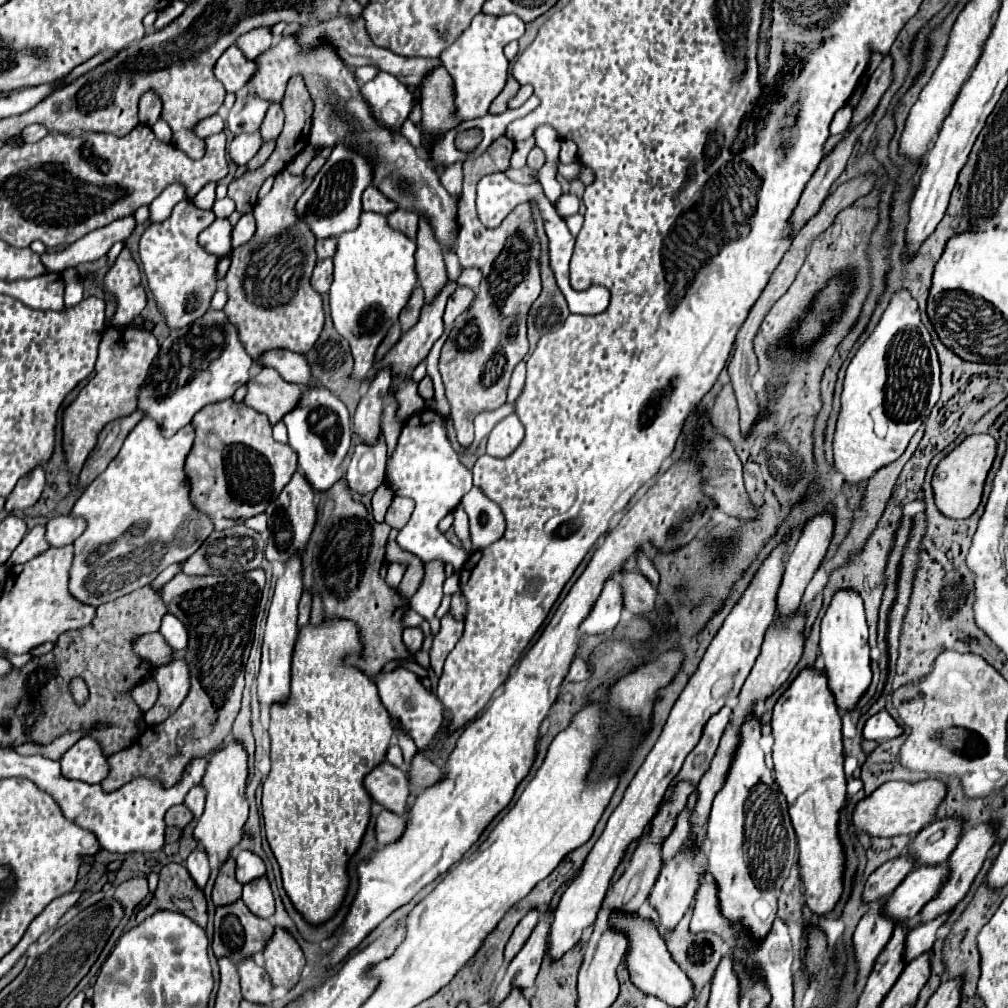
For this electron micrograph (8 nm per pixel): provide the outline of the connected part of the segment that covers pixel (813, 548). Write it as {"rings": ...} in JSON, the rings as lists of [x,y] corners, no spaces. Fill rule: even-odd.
{"rings":[[[820,514],[820,516],[814,516],[812,522],[806,526],[806,530],[802,532],[800,540],[796,542],[792,554],[788,556],[788,562],[784,566],[784,574],[782,574],[782,584],[778,588],[778,596],[776,596],[776,616],[782,616],[782,618],[790,618],[798,606],[800,606],[800,600],[804,596],[804,590],[808,586],[808,582],[812,580],[814,572],[818,570],[818,566],[822,564],[824,556],[826,556],[826,550],[830,546],[830,540],[832,540],[832,530],[834,530],[834,522],[832,522],[832,516],[830,514]]]}

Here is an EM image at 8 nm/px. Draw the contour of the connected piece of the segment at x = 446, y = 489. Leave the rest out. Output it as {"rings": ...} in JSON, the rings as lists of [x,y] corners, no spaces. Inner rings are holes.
{"rings":[[[424,412],[412,416],[400,434],[398,446],[392,454],[390,468],[388,468],[388,486],[396,496],[408,496],[416,502],[414,514],[410,522],[398,532],[398,546],[404,552],[418,556],[422,562],[428,560],[444,560],[452,562],[456,570],[462,568],[466,562],[466,552],[460,546],[452,546],[446,536],[438,530],[438,522],[452,512],[462,496],[470,492],[473,487],[472,470],[468,470],[460,460],[456,450],[450,446],[446,438],[446,428],[442,416],[434,412]],[[420,420],[430,420],[430,424],[420,424]]]}

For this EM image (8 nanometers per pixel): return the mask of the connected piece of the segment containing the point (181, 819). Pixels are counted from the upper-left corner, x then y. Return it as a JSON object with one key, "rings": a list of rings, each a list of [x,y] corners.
{"rings":[[[180,804],[180,806],[172,806],[166,812],[166,826],[176,826],[176,828],[184,828],[188,822],[192,820],[192,812]]]}

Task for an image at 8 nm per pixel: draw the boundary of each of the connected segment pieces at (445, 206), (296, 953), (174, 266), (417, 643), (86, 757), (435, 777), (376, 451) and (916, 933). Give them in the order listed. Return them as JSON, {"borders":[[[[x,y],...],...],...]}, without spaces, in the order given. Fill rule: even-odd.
{"borders":[[[[284,34],[276,46],[272,46],[256,60],[256,64],[258,72],[246,86],[248,92],[254,92],[268,102],[280,102],[290,76],[302,74],[306,80],[306,88],[314,100],[310,142],[320,146],[334,146],[336,142],[346,140],[348,144],[362,150],[374,164],[372,184],[378,186],[380,192],[386,194],[386,198],[394,200],[400,208],[426,216],[434,226],[438,242],[442,242],[446,250],[456,248],[457,199],[444,190],[438,172],[430,166],[428,160],[420,158],[420,152],[402,134],[390,134],[388,130],[380,128],[380,124],[368,114],[370,108],[366,108],[366,102],[362,100],[352,74],[336,52],[330,52],[326,44],[322,44],[322,48],[314,48],[314,52],[300,52],[298,44],[294,44],[294,36]]],[[[276,926],[274,936],[264,948],[264,960],[266,970],[272,978],[274,986],[284,986],[286,990],[292,990],[302,974],[302,968],[306,964],[306,958],[296,944],[296,940],[282,928]]],[[[182,200],[164,222],[152,222],[140,238],[140,258],[148,286],[170,328],[192,324],[210,308],[218,280],[218,256],[212,256],[198,244],[198,234],[210,226],[214,218],[212,210],[202,210],[190,200]]],[[[420,626],[408,627],[404,629],[402,639],[410,653],[415,655],[422,648],[424,633]]],[[[84,736],[60,758],[62,776],[68,780],[82,780],[88,784],[100,784],[108,772],[108,756],[94,736]]],[[[416,754],[416,758],[412,760],[412,772],[408,778],[410,778],[410,784],[416,784],[420,788],[430,788],[444,778],[444,772],[442,768],[432,764],[424,754]]],[[[382,436],[374,446],[358,444],[346,472],[348,488],[358,494],[374,492],[384,482],[384,464],[386,464],[386,444]]],[[[950,910],[944,912],[942,916],[936,916],[934,920],[926,922],[926,924],[918,924],[910,932],[908,942],[906,942],[906,962],[914,960],[914,956],[920,956],[922,952],[928,952],[934,946],[934,942],[936,942],[936,930],[946,924],[948,916],[950,916]]]]}

